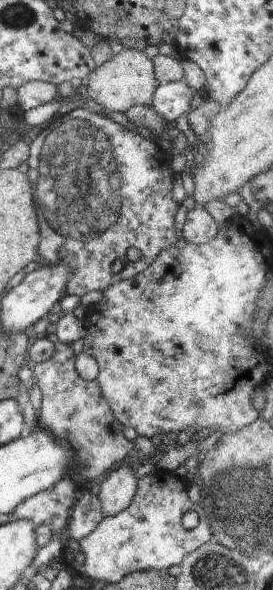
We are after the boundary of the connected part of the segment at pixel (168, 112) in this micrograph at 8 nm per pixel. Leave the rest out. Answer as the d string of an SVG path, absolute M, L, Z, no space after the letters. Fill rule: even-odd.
M184 81L158 84L154 92L152 107L160 119L174 121L185 118L190 111L190 101L194 97L193 89Z

